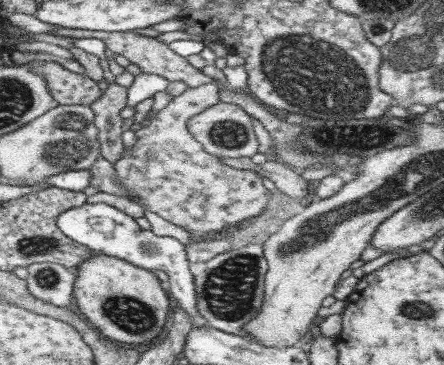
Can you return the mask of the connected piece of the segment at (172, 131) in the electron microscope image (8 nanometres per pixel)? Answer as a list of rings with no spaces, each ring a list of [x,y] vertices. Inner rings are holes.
[[[210,83],[186,91],[173,97],[164,108],[156,111],[140,128],[135,130],[136,142],[130,150],[124,149],[122,156],[111,164],[116,184],[121,184],[125,196],[136,202],[143,210],[153,212],[192,235],[204,236],[208,232],[228,234],[236,230],[254,228],[274,212],[272,193],[262,185],[260,174],[255,170],[242,170],[225,165],[218,157],[205,152],[187,131],[187,120],[219,102],[220,89]]]

